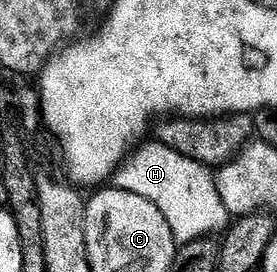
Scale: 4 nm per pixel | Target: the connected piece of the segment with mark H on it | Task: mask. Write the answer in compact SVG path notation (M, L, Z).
M159 143L148 144L141 144L116 170L115 188L134 191L134 195L150 199L150 203L154 203L154 207L166 215L166 223L170 223L170 231L176 236L177 242L185 243L223 234L229 228L230 215L218 195L213 170L201 161L178 155L178 151L170 147Z

